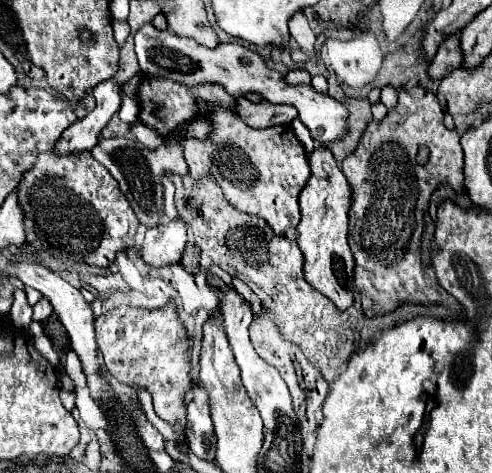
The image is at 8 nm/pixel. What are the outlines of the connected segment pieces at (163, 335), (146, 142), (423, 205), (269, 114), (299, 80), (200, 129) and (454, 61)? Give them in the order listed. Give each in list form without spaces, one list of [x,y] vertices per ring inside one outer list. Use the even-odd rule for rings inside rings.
[[[121,304],[95,320],[97,342],[103,354],[107,372],[125,384],[139,384],[153,396],[153,406],[159,418],[179,432],[179,442],[185,444],[185,394],[195,388],[191,380],[189,334],[177,316],[173,304],[159,310],[145,310]]]
[[[141,122],[131,124],[131,132],[133,132],[133,136],[135,136],[145,148],[149,148],[149,150],[159,148],[159,144],[161,144],[161,136],[155,134],[151,128],[147,128],[147,126],[141,124]]]
[[[399,86],[397,88],[397,106],[387,112],[381,122],[371,120],[359,140],[357,150],[347,156],[341,164],[341,170],[351,186],[351,208],[349,208],[349,248],[355,256],[353,268],[353,284],[361,296],[363,310],[367,316],[387,314],[395,304],[401,302],[441,302],[451,308],[451,312],[461,314],[461,308],[455,298],[447,296],[439,282],[435,280],[435,272],[431,266],[423,268],[421,262],[421,234],[423,234],[423,212],[429,208],[429,198],[439,184],[451,184],[455,192],[463,190],[463,148],[459,144],[459,134],[455,130],[447,130],[443,124],[443,110],[435,92],[415,86]],[[417,146],[429,146],[429,162],[419,166],[415,162]]]
[[[243,96],[237,98],[237,114],[245,124],[251,128],[269,128],[277,124],[291,124],[297,118],[295,106],[283,106],[283,104],[271,104],[267,100],[261,100],[257,104],[245,100]]]
[[[289,70],[285,80],[287,80],[287,84],[309,84],[311,74],[307,70]]]
[[[197,118],[197,120],[193,120],[193,122],[189,122],[185,126],[185,134],[195,136],[195,138],[201,138],[201,140],[209,134],[209,130],[211,130],[211,124],[205,118]]]
[[[449,34],[447,40],[439,46],[435,58],[429,64],[429,76],[431,78],[443,78],[453,68],[459,68],[463,64],[463,50],[459,42],[459,34]]]

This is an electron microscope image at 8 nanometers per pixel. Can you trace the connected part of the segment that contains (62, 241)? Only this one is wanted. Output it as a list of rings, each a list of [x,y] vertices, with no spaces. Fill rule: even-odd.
[[[53,150],[39,156],[35,166],[23,174],[23,180],[17,186],[19,204],[25,212],[25,228],[27,228],[27,244],[45,250],[49,248],[55,258],[77,262],[83,260],[93,266],[109,266],[115,260],[115,254],[123,248],[131,248],[135,244],[135,234],[139,220],[129,206],[125,194],[119,190],[117,180],[89,154],[77,152],[71,156],[57,156]]]

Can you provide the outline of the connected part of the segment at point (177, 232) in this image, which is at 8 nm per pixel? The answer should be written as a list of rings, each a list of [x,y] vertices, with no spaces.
[[[183,218],[167,220],[147,230],[145,242],[141,244],[141,256],[151,266],[167,266],[181,260],[185,244],[187,224]]]

